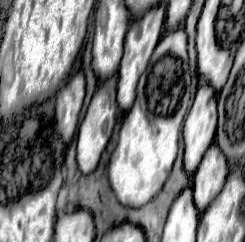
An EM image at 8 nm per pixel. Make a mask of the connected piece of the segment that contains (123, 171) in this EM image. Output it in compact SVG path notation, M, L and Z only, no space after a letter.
M144 80L138 86L136 100L128 112L124 112L120 130L118 130L118 140L116 148L110 154L108 160L108 180L110 188L116 196L116 200L124 206L142 206L150 202L160 188L164 186L172 164L178 154L178 140L182 134L182 122L186 116L186 110L190 108L190 94L188 88L184 88L178 104L172 102L172 110L156 114L156 108L148 104L148 94L146 94L146 84Z

